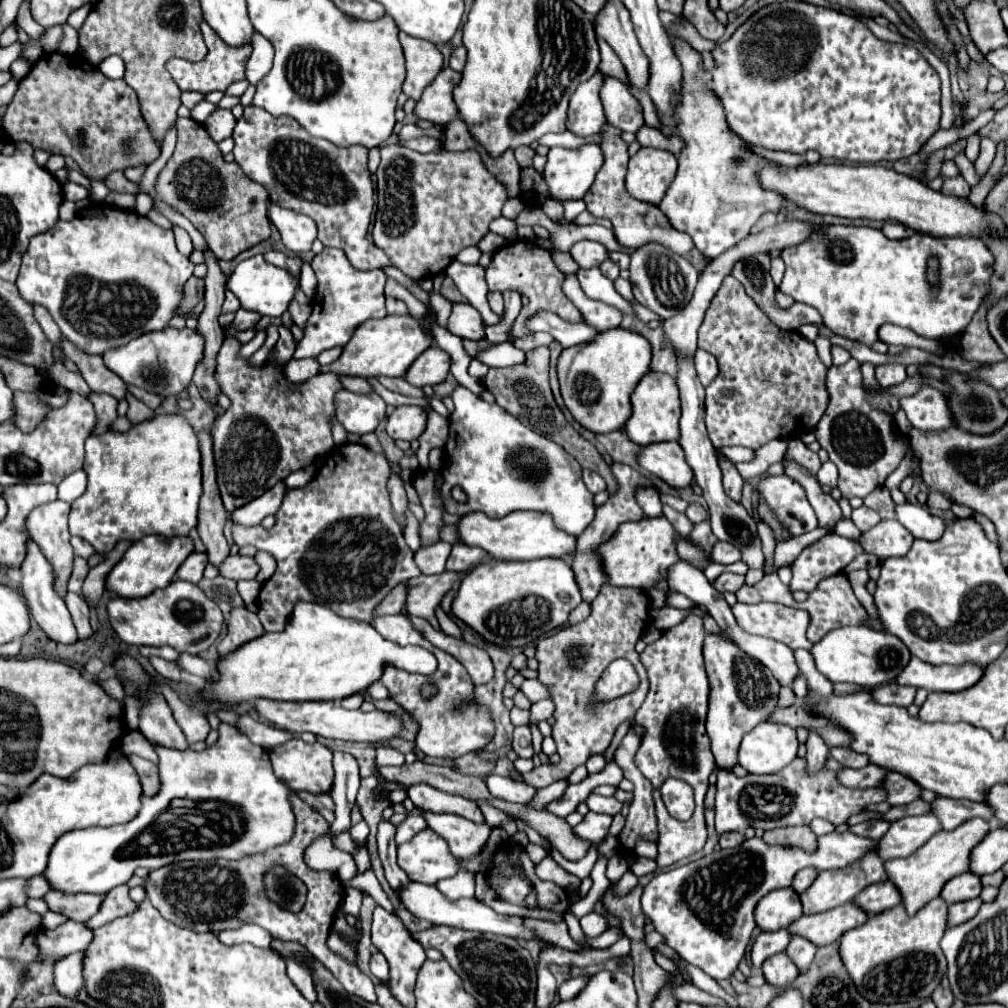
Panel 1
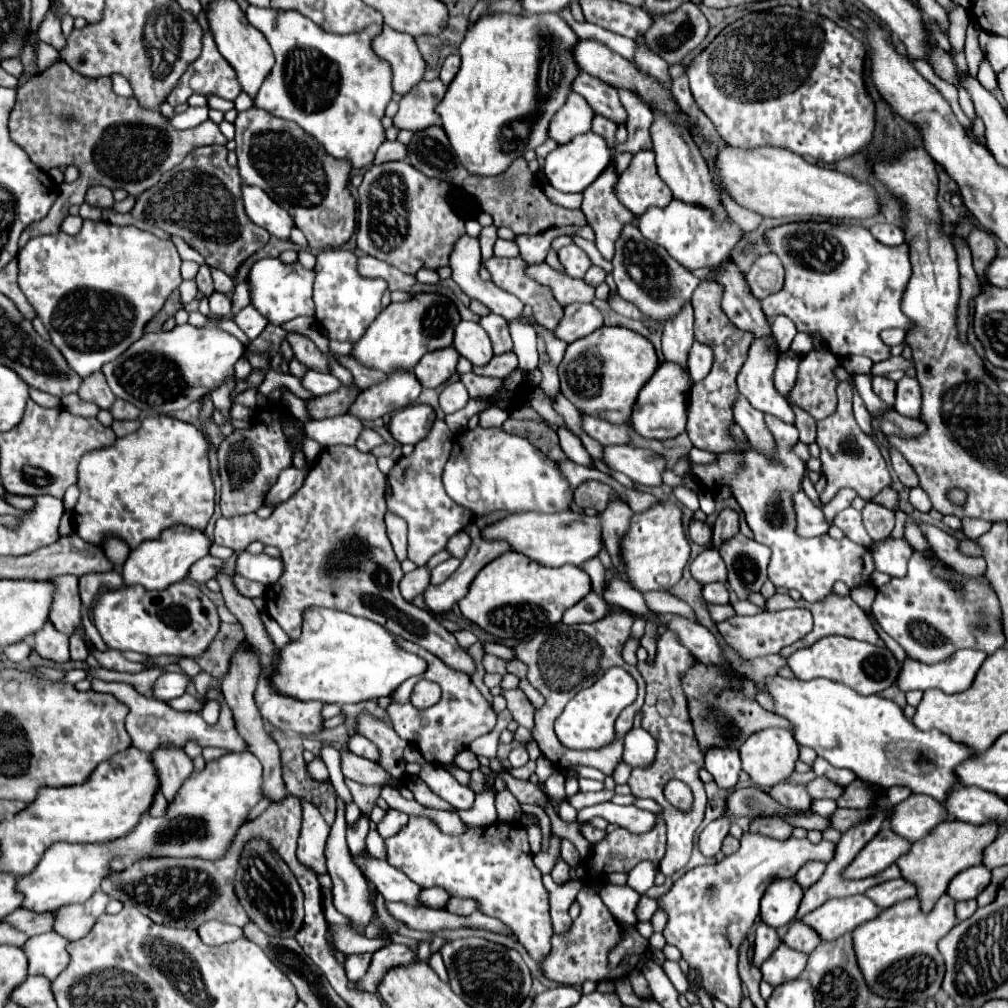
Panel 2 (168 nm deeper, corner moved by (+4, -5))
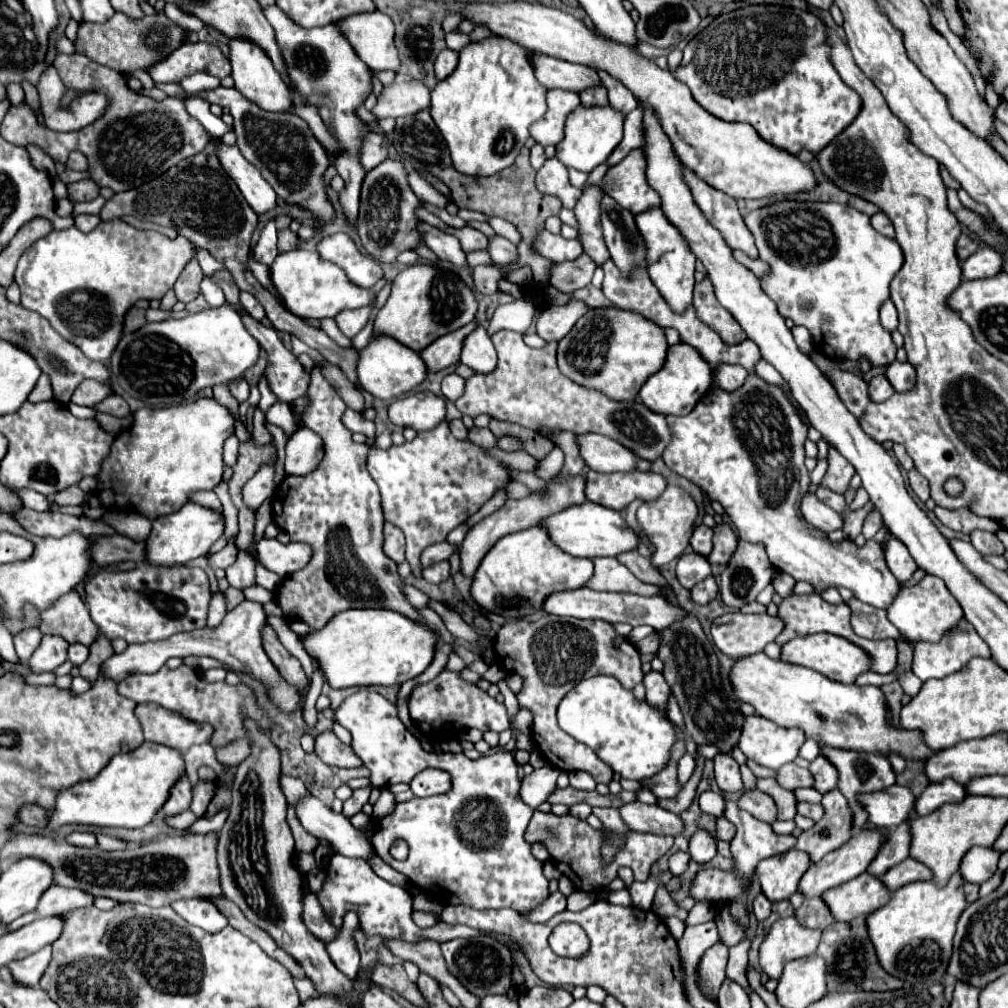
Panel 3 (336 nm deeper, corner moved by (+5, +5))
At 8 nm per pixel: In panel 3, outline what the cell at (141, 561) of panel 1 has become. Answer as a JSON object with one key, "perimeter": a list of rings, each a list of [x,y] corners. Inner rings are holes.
{"perimeter":[[[195,502],[185,504],[179,512],[171,516],[163,516],[153,520],[151,534],[147,536],[147,550],[145,550],[145,560],[153,566],[177,566],[177,564],[187,564],[193,558],[205,556],[215,540],[223,536],[223,518],[209,510],[203,508]]]}

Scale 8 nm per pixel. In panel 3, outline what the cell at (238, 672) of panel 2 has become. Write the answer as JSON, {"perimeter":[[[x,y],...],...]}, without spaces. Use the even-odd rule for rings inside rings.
{"perimeter":[[[247,718],[245,728],[251,740],[251,754],[235,770],[229,820],[219,832],[217,862],[223,894],[303,966],[319,994],[347,992],[351,990],[351,980],[343,972],[337,972],[335,964],[329,960],[325,942],[315,938],[303,922],[301,876],[293,864],[293,836],[285,820],[287,800],[281,792],[281,784],[277,784],[281,778],[281,754],[271,736],[257,728],[255,720]]]}

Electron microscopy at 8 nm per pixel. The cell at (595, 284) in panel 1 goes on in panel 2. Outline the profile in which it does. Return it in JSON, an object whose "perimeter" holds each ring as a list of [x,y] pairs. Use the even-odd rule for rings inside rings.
{"perimeter":[[[546,262],[528,264],[526,276],[548,286],[552,290],[554,298],[562,306],[568,306],[574,302],[592,302],[594,300],[594,288],[592,286],[586,286],[586,282],[582,282],[578,278],[570,278],[568,274],[550,268]]]}

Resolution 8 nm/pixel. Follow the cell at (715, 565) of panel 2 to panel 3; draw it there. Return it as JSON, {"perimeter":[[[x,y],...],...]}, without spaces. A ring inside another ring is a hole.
{"perimeter":[[[687,552],[679,558],[677,562],[677,580],[691,590],[695,584],[699,584],[701,580],[705,580],[707,576],[711,576],[711,568],[709,568],[709,560],[697,552]]]}

